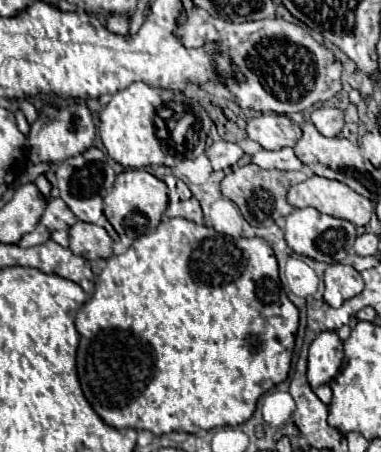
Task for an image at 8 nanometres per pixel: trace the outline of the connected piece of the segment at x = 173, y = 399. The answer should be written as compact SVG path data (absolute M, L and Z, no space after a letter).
M182 217L164 219L156 231L134 239L130 249L122 255L112 255L106 261L106 267L96 279L96 291L90 301L86 301L76 313L76 329L80 333L78 345L78 377L82 383L82 391L94 411L112 427L116 429L148 429L154 435L164 435L170 431L184 431L184 433L198 433L200 429L214 429L224 425L242 425L248 421L256 409L260 395L276 387L288 377L292 351L294 351L294 337L298 329L298 309L286 297L280 279L278 279L278 261L272 247L264 239L246 239L246 237L228 237L216 233L206 225L192 223Z

